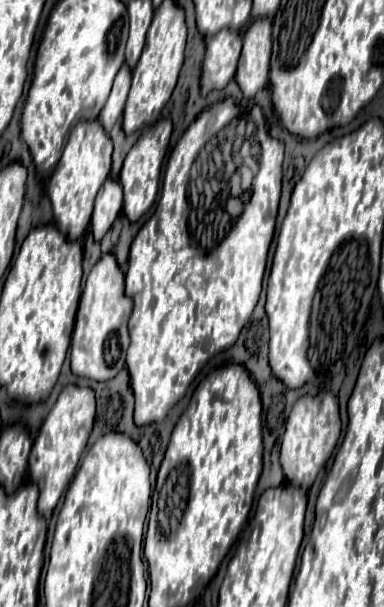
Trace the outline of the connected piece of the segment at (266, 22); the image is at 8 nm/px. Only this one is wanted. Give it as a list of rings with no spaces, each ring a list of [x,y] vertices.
[[[255,18],[243,32],[243,50],[235,80],[245,98],[253,98],[269,82],[271,18]]]

